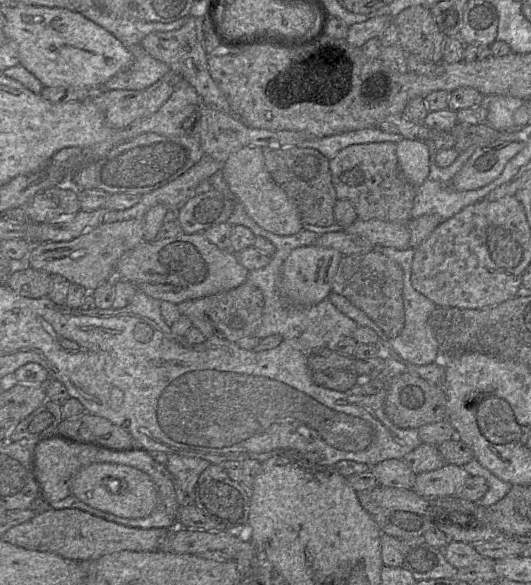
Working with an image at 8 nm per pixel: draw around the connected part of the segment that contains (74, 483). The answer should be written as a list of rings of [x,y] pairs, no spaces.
[[[94,463],[83,467],[70,480],[70,492],[93,508],[130,519],[147,517],[158,503],[156,486],[148,474],[115,463]]]

